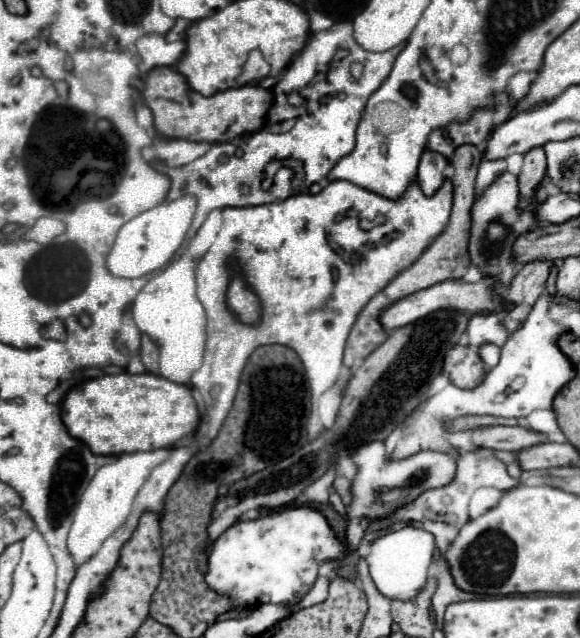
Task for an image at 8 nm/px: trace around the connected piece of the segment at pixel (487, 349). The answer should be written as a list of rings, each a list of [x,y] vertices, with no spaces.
[[[483,344],[483,346],[479,348],[479,356],[481,356],[481,360],[483,360],[489,368],[497,366],[499,354],[501,354],[501,348],[495,346],[495,344]]]

